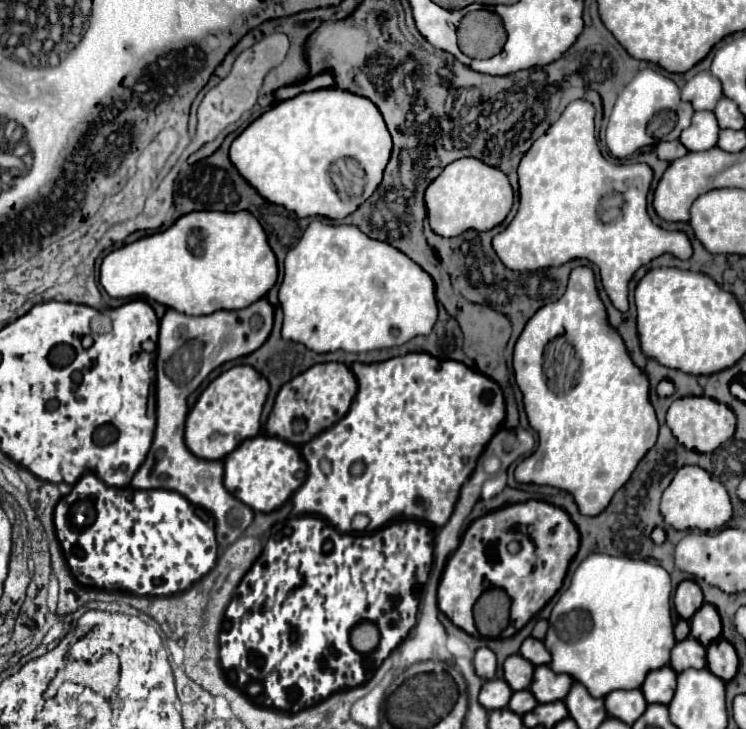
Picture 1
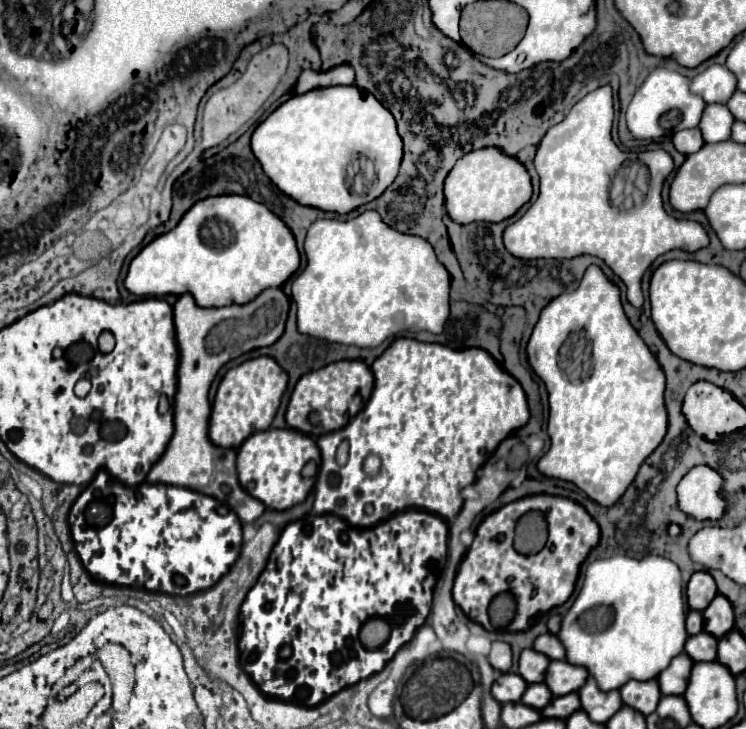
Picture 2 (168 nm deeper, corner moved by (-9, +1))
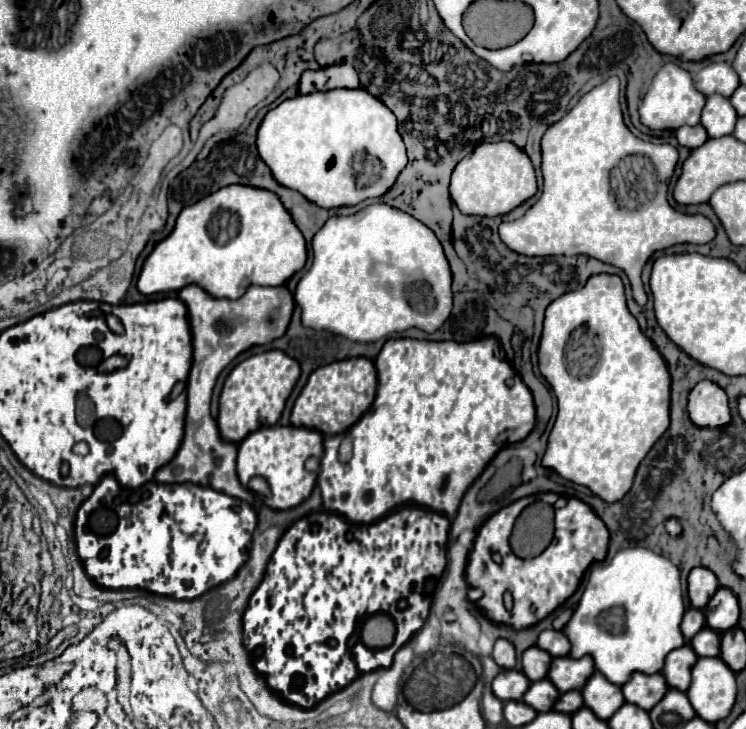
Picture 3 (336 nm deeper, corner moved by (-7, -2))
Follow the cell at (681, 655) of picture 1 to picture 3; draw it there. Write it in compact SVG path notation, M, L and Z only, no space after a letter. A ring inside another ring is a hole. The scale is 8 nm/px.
M702 628L702 632L698 632L692 640L690 640L690 646L694 648L694 652L700 656L700 658L714 658L718 656L720 652L720 634L714 632L712 628Z

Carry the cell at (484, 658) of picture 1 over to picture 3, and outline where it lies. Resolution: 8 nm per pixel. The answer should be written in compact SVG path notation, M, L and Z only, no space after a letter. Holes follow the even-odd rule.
M496 640L494 650L492 650L492 658L500 668L514 668L516 664L516 654L514 654L514 646L508 640Z

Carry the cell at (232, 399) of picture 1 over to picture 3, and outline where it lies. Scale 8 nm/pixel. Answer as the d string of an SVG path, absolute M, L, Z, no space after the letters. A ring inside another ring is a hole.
M268 350L240 362L226 378L220 394L218 430L224 442L238 444L250 432L264 426L274 426L284 410L286 398L290 396L296 380L300 376L300 366L296 360L286 356L282 350Z

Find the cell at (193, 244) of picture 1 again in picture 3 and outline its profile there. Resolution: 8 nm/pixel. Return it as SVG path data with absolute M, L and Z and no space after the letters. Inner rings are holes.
M232 184L202 198L198 204L186 206L168 238L156 244L152 254L144 260L136 288L150 296L156 292L178 292L188 284L198 284L214 298L238 300L244 296L244 282L248 286L280 286L306 264L306 242L292 216L286 212L276 194L260 188Z

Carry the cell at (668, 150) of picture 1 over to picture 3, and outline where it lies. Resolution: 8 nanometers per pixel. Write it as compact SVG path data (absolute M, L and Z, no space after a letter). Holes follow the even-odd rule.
M698 124L698 126L682 126L676 130L676 138L680 142L680 146L686 146L690 150L702 146L708 140L706 130Z

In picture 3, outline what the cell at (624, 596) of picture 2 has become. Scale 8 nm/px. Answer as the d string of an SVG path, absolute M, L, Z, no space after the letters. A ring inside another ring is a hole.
M646 548L620 550L610 564L596 564L586 590L564 632L570 640L570 658L592 656L594 666L612 684L626 684L634 672L662 670L666 656L686 644L680 632L684 598L680 570L668 558Z

